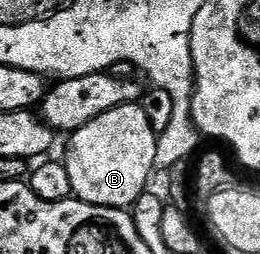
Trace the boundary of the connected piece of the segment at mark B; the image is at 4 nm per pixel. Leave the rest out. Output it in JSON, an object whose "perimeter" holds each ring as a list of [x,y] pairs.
{"perimeter":[[[141,104],[121,105],[104,115],[100,119],[92,119],[84,127],[69,134],[70,146],[66,149],[64,164],[68,171],[68,179],[72,179],[72,194],[77,200],[93,205],[103,205],[113,209],[129,210],[140,199],[140,195],[147,192],[150,176],[156,173],[156,147],[159,134],[152,131],[152,123],[148,123],[148,115],[144,115]]]}

